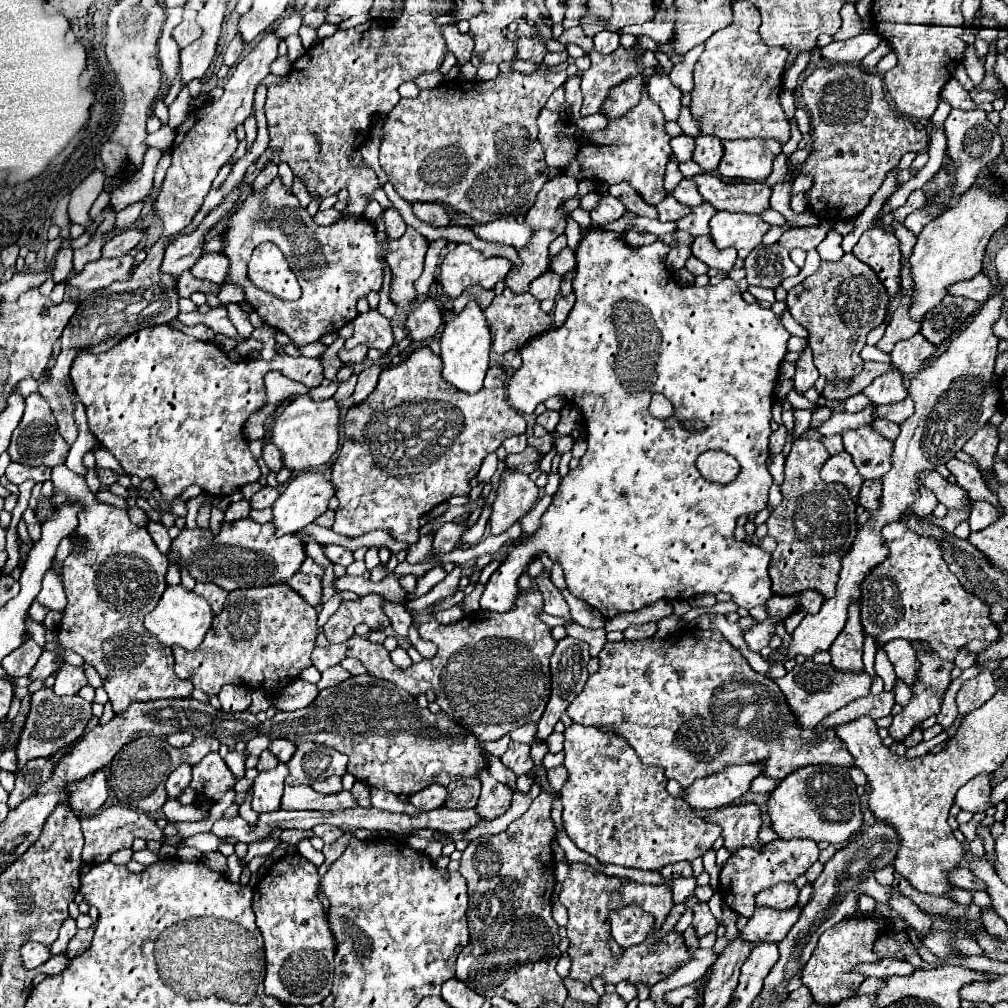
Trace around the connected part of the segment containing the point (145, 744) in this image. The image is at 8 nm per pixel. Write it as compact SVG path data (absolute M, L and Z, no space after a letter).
M140 737L136 741L124 745L124 749L120 749L120 753L116 753L116 757L112 759L110 779L108 779L110 787L120 801L130 803L132 807L138 807L146 813L156 813L168 799L166 789L164 789L164 781L168 779L168 773L172 773L172 769L176 769L176 765L180 765L180 763L196 765L206 753L218 751L218 747L220 747L220 743L214 737L194 739L184 749L176 749L176 747L168 745L164 741L164 737Z

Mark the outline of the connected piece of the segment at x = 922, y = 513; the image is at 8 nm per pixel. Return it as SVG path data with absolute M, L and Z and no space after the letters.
M920 489L920 497L912 503L912 511L918 515L918 517L928 517L932 515L934 507L938 505L938 499L934 493L930 493L930 489Z

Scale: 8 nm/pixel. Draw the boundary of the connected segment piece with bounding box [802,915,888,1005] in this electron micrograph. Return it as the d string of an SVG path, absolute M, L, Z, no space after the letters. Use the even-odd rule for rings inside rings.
M868 915L864 919L844 919L820 935L818 947L814 949L810 961L802 969L802 981L812 991L816 1003L836 1005L854 995L856 987L864 981L864 977L852 973L852 969L856 967L856 963L880 959L878 955L874 955L872 947L874 941L882 933L886 933L886 929L888 929L888 921L880 921L880 917Z

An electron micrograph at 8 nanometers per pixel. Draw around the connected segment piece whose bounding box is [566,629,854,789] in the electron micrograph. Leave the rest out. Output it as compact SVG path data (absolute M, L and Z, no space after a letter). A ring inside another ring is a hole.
M688 629L672 639L606 643L600 651L600 669L590 675L590 683L586 683L584 691L568 705L566 713L574 723L600 725L606 731L614 729L630 743L630 747L636 749L644 765L664 767L666 777L676 779L684 789L696 779L720 773L724 767L740 763L760 761L764 763L762 775L776 781L804 765L854 765L854 757L844 749L844 743L836 737L834 729L818 733L818 727L804 729L798 725L780 687L754 671L742 653L718 631ZM700 753L712 755L712 765L700 761Z

